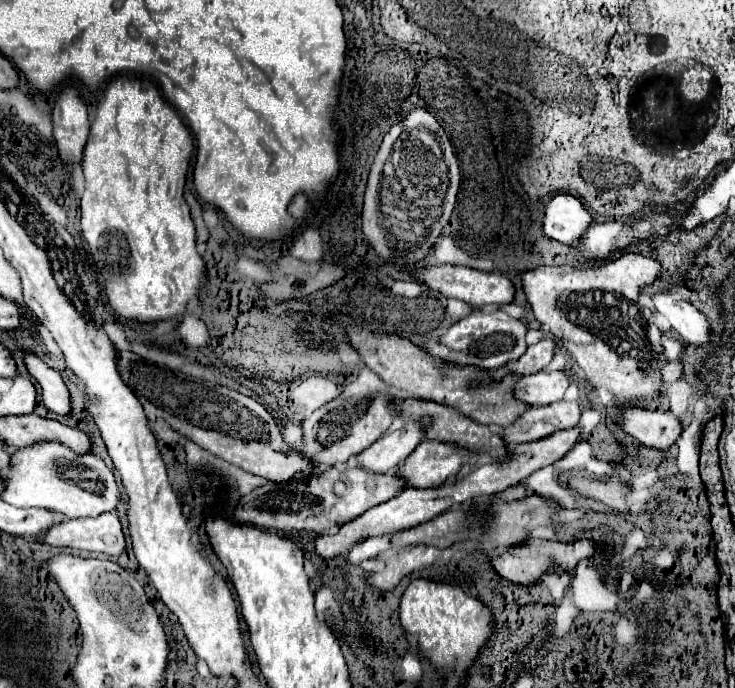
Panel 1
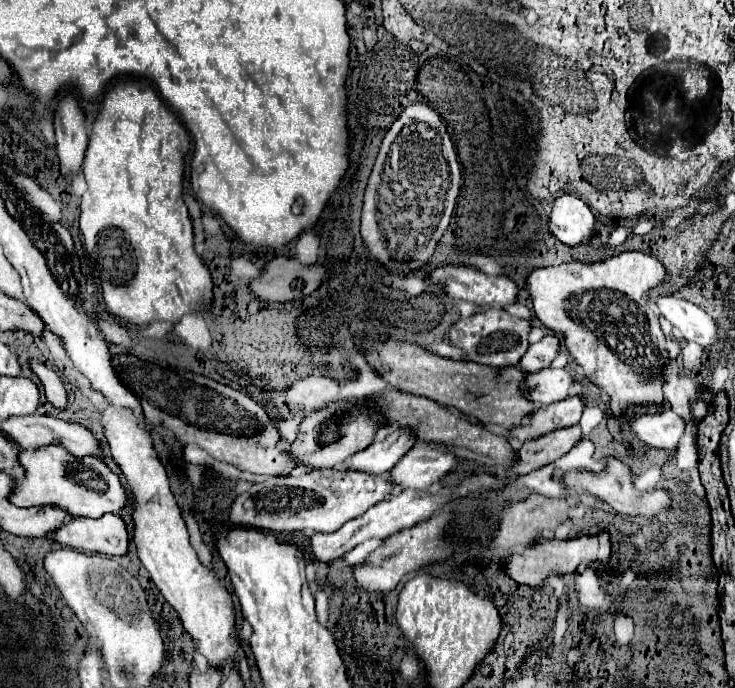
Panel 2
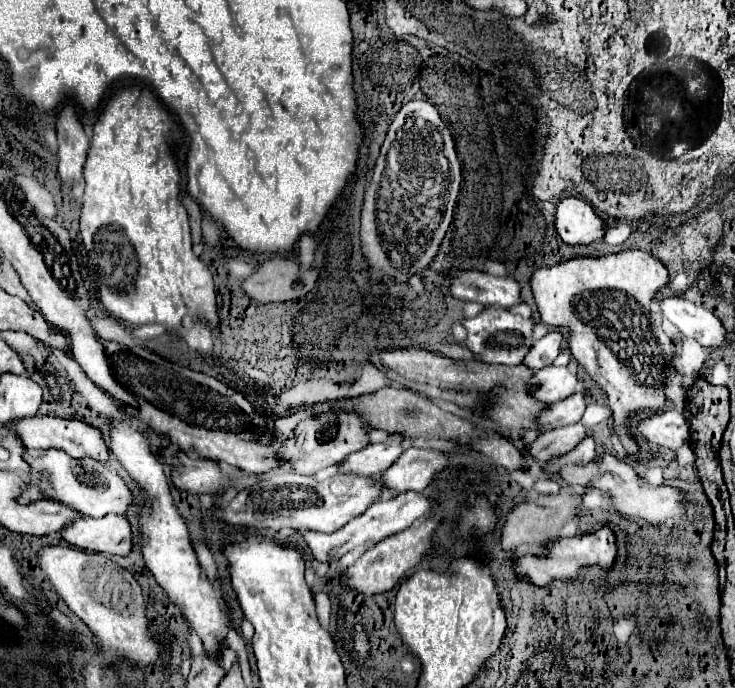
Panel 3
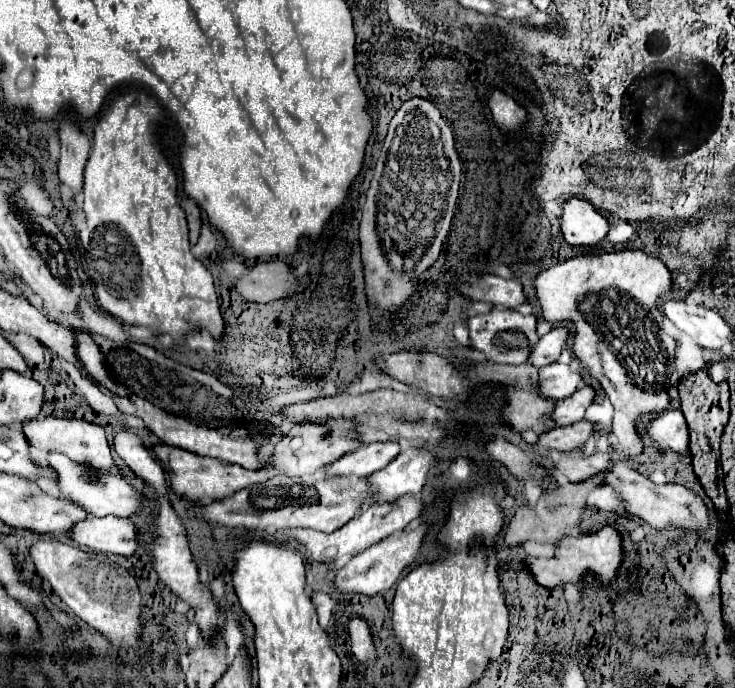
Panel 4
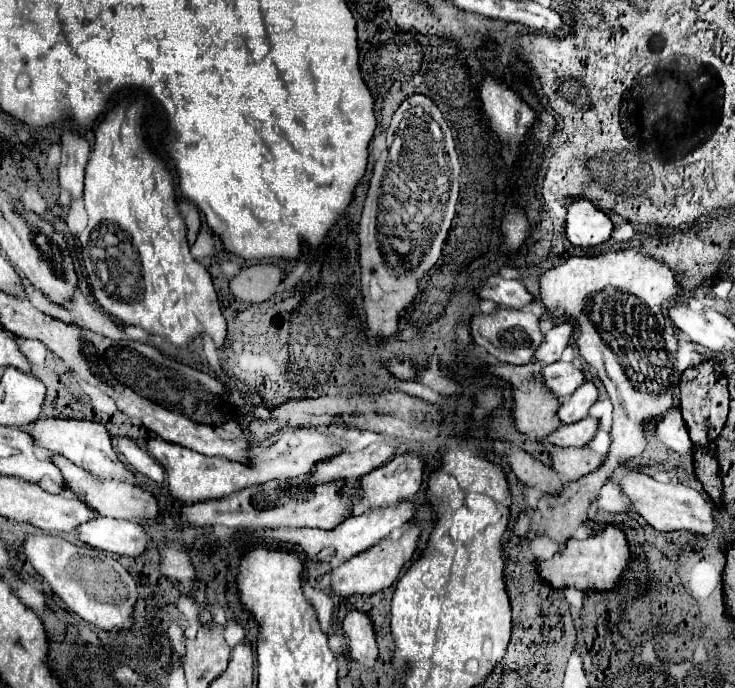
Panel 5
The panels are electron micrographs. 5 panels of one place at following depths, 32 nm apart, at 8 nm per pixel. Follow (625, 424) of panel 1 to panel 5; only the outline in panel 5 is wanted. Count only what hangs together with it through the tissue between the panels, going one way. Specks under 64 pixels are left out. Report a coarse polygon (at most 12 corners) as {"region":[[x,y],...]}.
{"region":[[670,410],[654,424],[666,448],[690,454],[692,442],[680,410]]}

